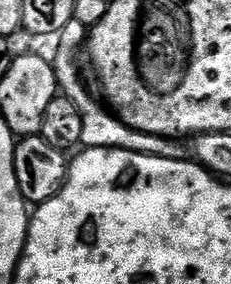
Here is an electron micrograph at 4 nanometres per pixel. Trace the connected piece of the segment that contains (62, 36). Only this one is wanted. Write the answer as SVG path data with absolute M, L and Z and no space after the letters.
M74 18L69 21L68 25L58 34L58 47L56 55L52 57L54 71L57 73L59 90L63 96L68 97L77 105L78 111L82 117L82 135L81 144L87 148L106 148L116 147L123 148L125 151L144 152L147 155L164 157L166 160L184 160L193 162L195 160L195 149L191 142L176 138L159 135L146 135L142 132L133 131L122 121L107 111L107 108L99 103L88 93L84 87L78 67L76 65L76 55L88 37L88 29L76 21Z

